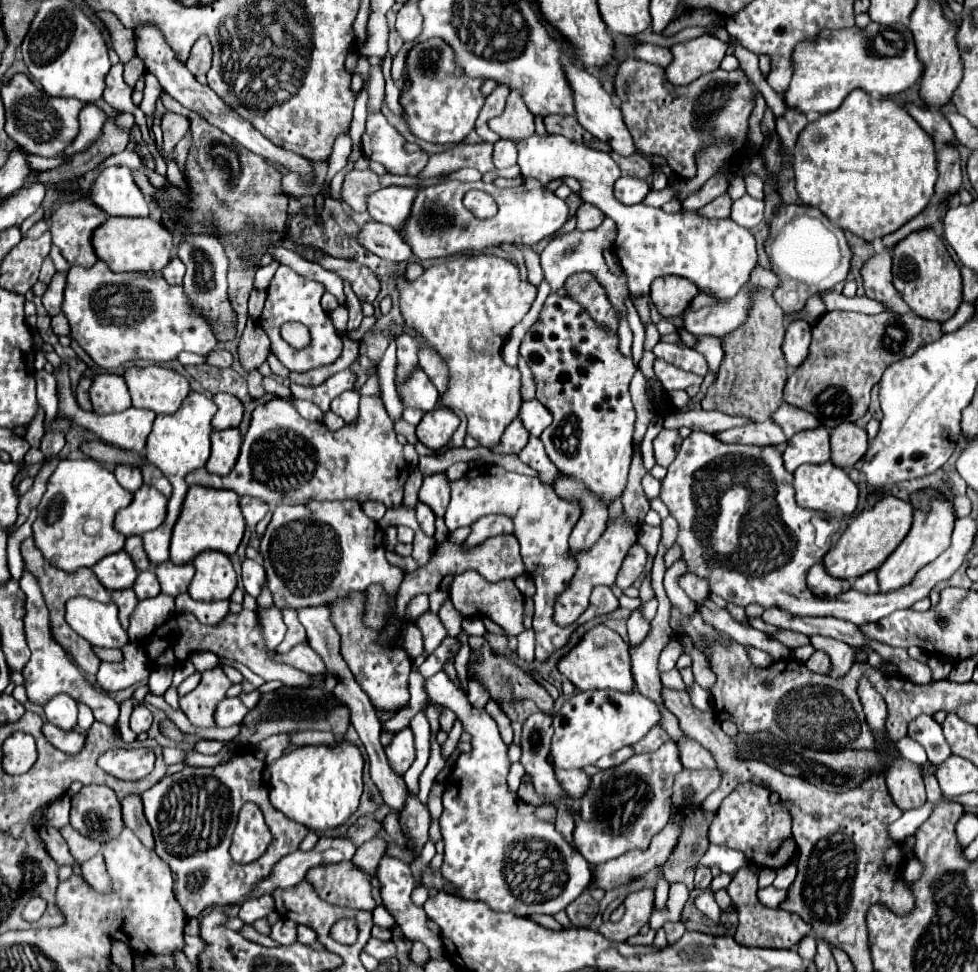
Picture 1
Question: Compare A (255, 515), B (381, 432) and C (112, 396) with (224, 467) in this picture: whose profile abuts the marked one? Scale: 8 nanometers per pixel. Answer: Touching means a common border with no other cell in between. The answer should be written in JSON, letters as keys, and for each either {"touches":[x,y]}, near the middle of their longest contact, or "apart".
{"A":"apart","B":{"touches":[234,464]},"C":"apart"}

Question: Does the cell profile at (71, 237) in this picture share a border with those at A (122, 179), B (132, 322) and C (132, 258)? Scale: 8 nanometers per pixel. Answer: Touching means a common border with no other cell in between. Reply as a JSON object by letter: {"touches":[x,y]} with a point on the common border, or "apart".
{"A":{"touches":[99,207]},"B":{"touches":[85,265]},"C":{"touches":[91,237]}}

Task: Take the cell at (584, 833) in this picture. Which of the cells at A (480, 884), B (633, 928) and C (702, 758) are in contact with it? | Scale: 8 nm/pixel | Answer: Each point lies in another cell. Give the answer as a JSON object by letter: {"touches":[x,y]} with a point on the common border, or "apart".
{"A":{"touches":[583,857]},"B":"apart","C":{"touches":[679,757]}}

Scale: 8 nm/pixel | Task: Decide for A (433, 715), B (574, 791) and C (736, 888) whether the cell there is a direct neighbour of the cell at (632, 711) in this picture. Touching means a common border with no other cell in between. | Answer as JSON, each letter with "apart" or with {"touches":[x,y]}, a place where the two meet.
{"A":"apart","B":{"touches":[568,769]},"C":"apart"}

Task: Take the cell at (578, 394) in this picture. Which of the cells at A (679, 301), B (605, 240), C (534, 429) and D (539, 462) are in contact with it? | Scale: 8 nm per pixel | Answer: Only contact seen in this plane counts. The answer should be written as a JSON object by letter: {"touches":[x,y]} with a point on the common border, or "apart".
{"A":"apart","B":{"touches":[620,349]},"C":{"touches":[549,412]},"D":{"touches":[548,455]}}

